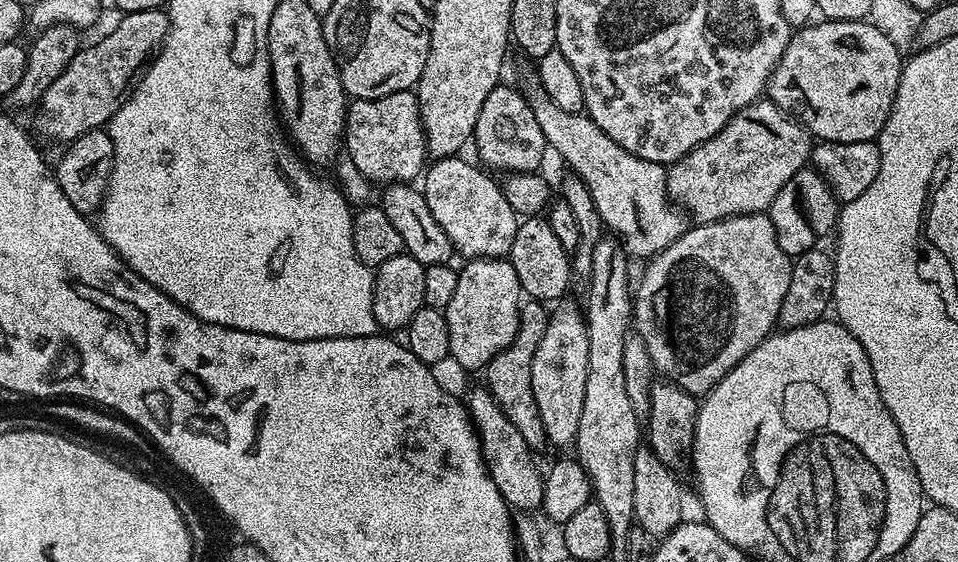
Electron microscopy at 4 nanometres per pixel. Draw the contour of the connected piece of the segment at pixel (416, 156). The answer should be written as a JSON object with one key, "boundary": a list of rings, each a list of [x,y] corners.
{"boundary":[[[415,91],[395,92],[373,100],[353,99],[348,105],[348,117],[344,119],[342,144],[347,159],[352,160],[354,166],[358,166],[358,170],[362,170],[362,174],[373,185],[415,181],[415,176],[417,179],[425,171],[424,160],[429,159],[420,103]]]}

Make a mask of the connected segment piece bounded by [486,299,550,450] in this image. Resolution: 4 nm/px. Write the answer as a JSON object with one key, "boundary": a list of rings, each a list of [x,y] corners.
{"boundary":[[[529,299],[521,303],[520,321],[518,330],[514,334],[514,342],[506,346],[491,360],[486,369],[488,382],[486,388],[495,397],[498,406],[505,412],[506,418],[514,424],[515,429],[522,434],[526,440],[526,446],[532,450],[545,447],[544,427],[542,418],[538,414],[538,406],[534,402],[534,390],[530,386],[530,366],[534,358],[534,350],[538,350],[538,342],[542,342],[542,334],[546,334],[548,325],[549,309],[541,301]]]}

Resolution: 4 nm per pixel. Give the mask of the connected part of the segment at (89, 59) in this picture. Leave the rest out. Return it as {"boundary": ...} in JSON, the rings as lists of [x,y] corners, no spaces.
{"boundary":[[[164,8],[138,10],[119,17],[116,29],[109,36],[101,38],[97,44],[89,48],[81,47],[72,60],[72,64],[46,90],[38,103],[40,113],[36,116],[36,124],[52,140],[71,142],[77,140],[95,128],[104,128],[116,111],[128,101],[128,94],[132,91],[142,70],[147,69],[150,61],[164,45],[164,38],[168,34],[168,14]]]}

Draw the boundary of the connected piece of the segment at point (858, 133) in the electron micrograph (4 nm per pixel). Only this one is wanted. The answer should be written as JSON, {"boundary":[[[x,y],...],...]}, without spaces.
{"boundary":[[[821,19],[793,31],[792,41],[786,46],[778,66],[768,79],[766,96],[793,120],[803,124],[817,141],[834,144],[872,142],[884,129],[894,104],[902,67],[900,54],[901,49],[867,19]]]}

